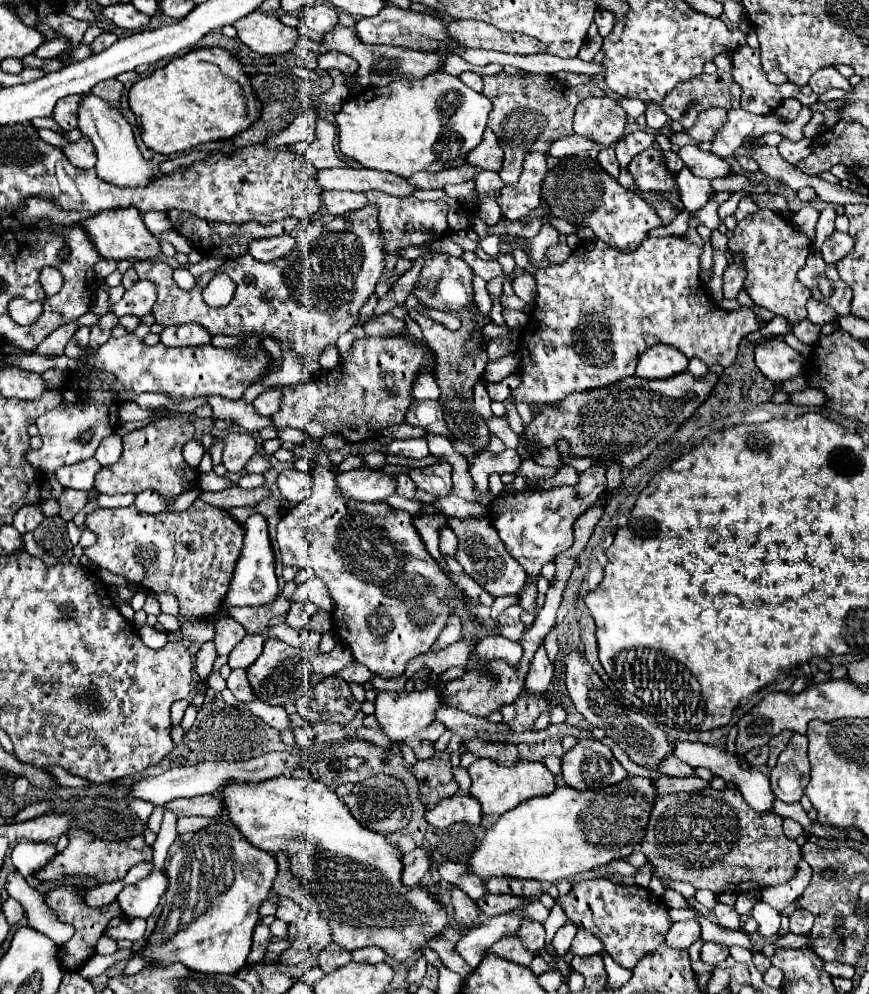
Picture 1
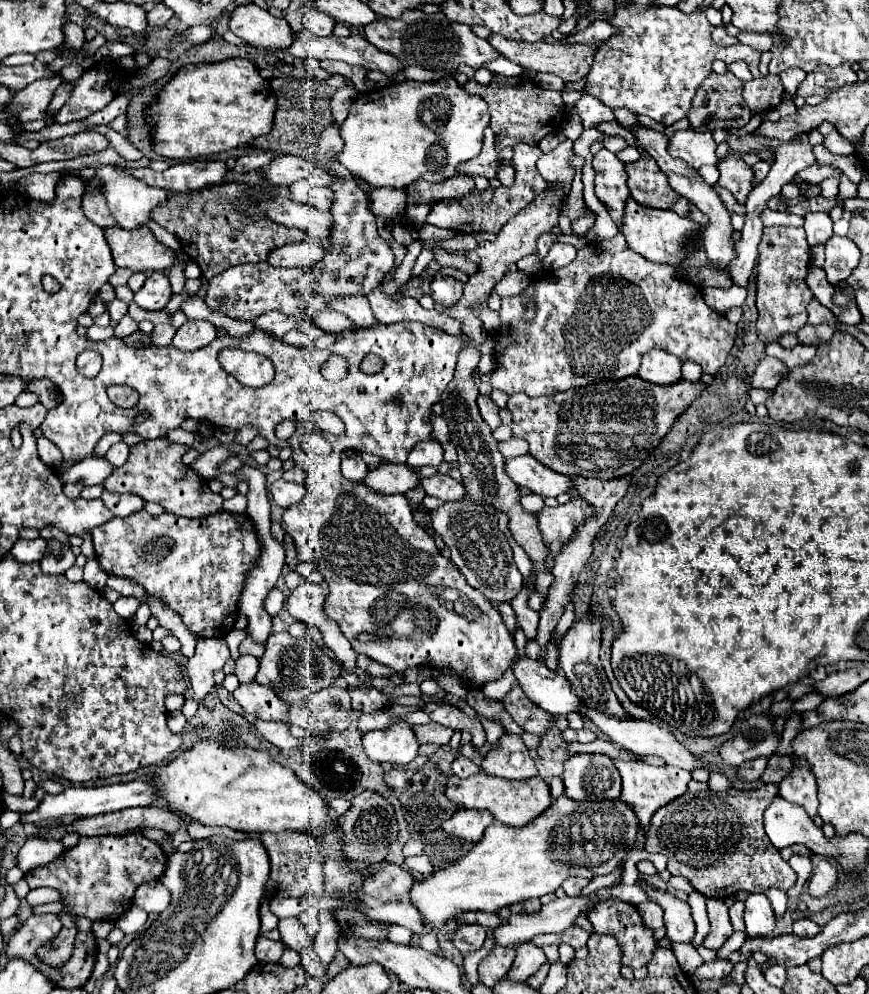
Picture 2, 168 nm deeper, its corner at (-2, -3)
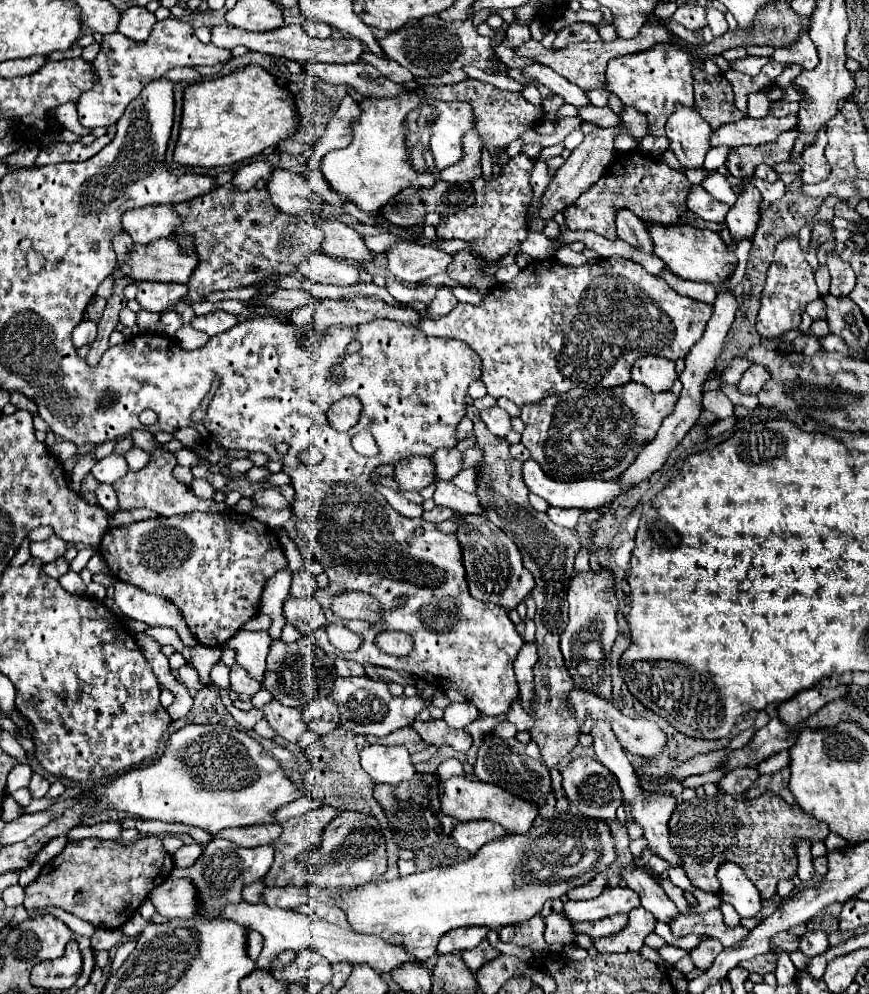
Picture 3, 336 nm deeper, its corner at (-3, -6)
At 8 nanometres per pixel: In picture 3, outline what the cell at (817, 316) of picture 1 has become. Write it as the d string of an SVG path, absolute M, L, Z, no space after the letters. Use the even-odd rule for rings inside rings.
M817 298L817 300L813 300L813 302L807 304L805 312L807 312L813 320L823 320L823 318L825 318L825 302L823 302L821 298Z

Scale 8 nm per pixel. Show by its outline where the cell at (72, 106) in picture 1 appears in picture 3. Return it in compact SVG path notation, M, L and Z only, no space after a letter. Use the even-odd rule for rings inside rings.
M167 18L153 26L147 42L133 42L125 38L119 32L105 34L101 42L101 50L97 58L93 60L93 66L99 74L97 86L89 90L87 94L81 94L77 102L79 122L87 128L97 126L113 126L125 112L127 104L137 98L145 82L151 82L153 78L161 78L167 70L175 66L215 66L219 62L225 62L231 58L231 52L227 48L219 48L215 44L203 44L189 22L181 18Z

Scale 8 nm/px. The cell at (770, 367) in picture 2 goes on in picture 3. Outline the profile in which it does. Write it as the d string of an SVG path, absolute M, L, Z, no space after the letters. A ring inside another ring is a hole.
M749 366L741 378L741 382L737 384L739 392L743 394L757 394L761 390L761 386L765 384L765 378L769 378L769 372L763 366Z

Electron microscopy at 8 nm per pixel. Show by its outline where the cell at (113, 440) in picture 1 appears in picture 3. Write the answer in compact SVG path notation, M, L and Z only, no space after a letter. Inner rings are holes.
M133 446L133 448L125 454L125 460L127 460L127 464L129 464L131 470L141 470L141 468L145 468L147 462L149 462L149 452Z

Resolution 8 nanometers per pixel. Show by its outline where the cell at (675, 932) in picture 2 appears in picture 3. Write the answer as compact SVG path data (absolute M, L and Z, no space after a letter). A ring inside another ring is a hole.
M641 868L621 870L621 880L625 882L627 888L631 888L639 894L641 906L647 912L655 914L655 918L659 922L669 924L679 914L677 906L667 898L667 894L663 894L657 880L653 880L645 870L641 870Z

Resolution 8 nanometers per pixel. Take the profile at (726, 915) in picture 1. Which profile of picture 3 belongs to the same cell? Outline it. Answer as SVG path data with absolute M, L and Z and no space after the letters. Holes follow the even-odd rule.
M705 938L705 940L701 940L701 944L691 952L691 960L693 960L695 968L707 970L707 968L713 964L715 956L717 956L721 950L723 950L723 944L721 944L719 940L715 940L715 938Z

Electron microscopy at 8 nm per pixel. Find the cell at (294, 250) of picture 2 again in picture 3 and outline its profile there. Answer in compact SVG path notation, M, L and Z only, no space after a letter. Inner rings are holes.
M313 254L303 266L301 272L305 278L319 284L333 286L355 286L359 284L359 272L353 266L347 266L341 260L327 258L327 254Z

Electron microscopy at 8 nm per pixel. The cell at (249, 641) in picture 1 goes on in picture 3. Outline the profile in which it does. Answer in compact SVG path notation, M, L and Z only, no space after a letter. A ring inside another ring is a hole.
M231 666L231 674L229 674L229 690L233 690L235 694L257 694L261 686L257 686L257 682L253 682L245 670L241 670L241 666Z

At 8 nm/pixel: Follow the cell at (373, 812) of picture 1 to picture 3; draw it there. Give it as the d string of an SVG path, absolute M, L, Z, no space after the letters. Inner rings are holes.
M339 812L323 830L321 842L297 858L307 866L313 886L353 888L381 878L387 870L385 838L375 818L361 812ZM317 868L317 872L315 872Z

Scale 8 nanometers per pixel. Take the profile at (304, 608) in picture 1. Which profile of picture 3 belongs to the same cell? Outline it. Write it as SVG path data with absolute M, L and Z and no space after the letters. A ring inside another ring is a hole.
M305 566L297 572L293 572L293 580L291 580L293 598L309 598L315 594L315 590L317 590L317 580Z

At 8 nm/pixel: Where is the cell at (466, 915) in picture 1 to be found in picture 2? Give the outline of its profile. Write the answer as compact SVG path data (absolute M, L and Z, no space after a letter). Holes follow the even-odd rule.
M458 923L456 925L456 931L454 931L454 937L452 937L452 943L460 949L460 953L470 953L470 951L476 951L482 947L486 939L486 929L478 923Z

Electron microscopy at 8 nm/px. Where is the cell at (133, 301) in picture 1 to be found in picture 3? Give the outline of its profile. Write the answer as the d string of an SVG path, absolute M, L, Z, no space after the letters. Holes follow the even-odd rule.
M139 282L137 302L149 312L163 312L173 302L185 298L187 286L177 284L159 284L159 282Z

